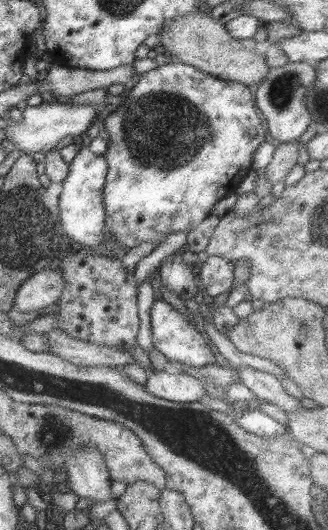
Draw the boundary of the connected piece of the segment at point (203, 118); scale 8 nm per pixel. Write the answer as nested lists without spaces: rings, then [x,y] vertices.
[[[167,62],[161,67],[155,67],[151,71],[141,74],[139,81],[129,91],[129,95],[123,99],[123,103],[119,103],[119,107],[105,119],[102,129],[103,136],[107,142],[103,156],[108,164],[105,185],[103,185],[102,189],[104,231],[111,235],[117,249],[129,250],[147,241],[154,243],[156,246],[165,241],[165,238],[170,233],[191,231],[209,215],[211,208],[217,201],[234,194],[245,174],[248,174],[251,170],[253,152],[262,141],[265,141],[265,125],[258,115],[259,113],[254,107],[252,88],[235,81],[221,81],[218,78],[211,77],[211,75],[201,73],[198,69],[191,68],[191,65],[184,65],[180,62]]]

